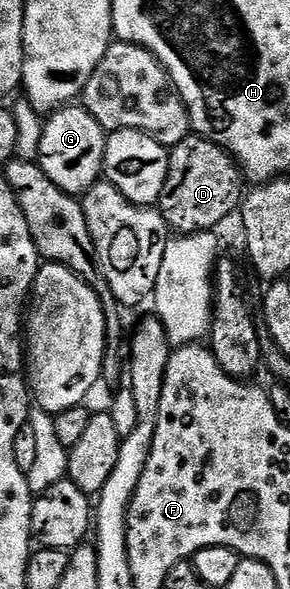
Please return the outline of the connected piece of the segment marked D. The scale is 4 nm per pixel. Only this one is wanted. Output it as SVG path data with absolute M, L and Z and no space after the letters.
M191 136L170 150L170 171L156 206L162 211L167 231L188 235L217 231L218 225L241 207L244 175L233 156L212 140Z

